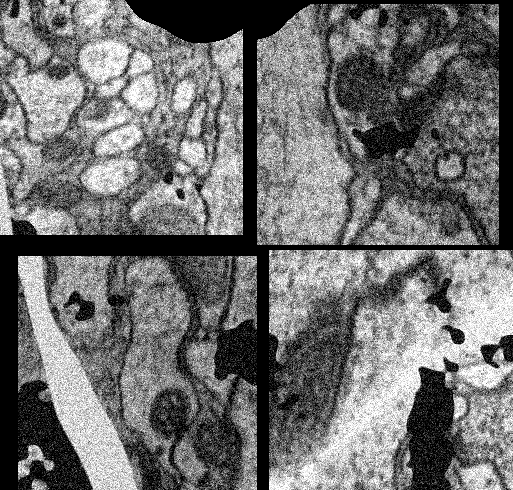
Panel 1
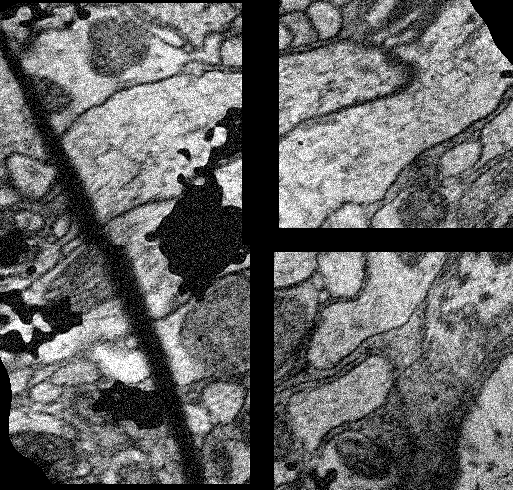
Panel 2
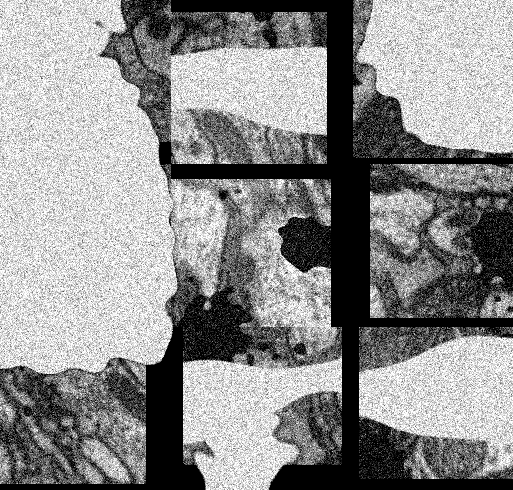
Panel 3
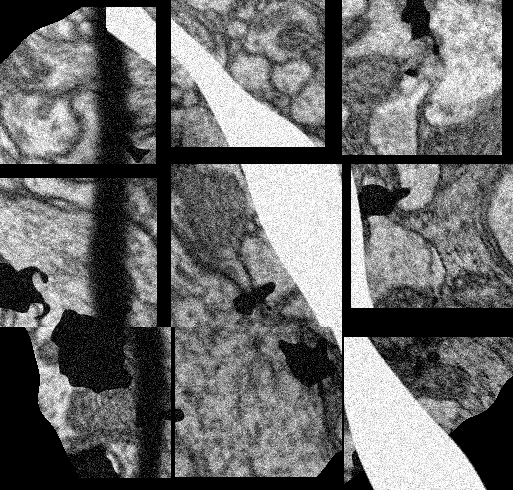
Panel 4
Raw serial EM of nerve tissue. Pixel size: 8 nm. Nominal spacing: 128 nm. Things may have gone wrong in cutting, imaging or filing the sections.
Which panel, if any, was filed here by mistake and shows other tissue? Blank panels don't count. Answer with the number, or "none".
none

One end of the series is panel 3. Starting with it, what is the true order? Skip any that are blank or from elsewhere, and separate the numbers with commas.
3, 4, 2, 1

